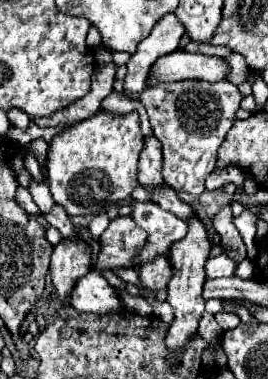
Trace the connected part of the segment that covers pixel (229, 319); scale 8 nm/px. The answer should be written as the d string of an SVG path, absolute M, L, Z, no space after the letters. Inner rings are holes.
M225 311L215 314L215 320L224 332L234 329L241 323L241 319L237 314L227 313Z

